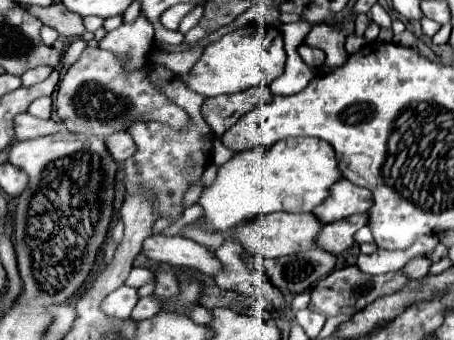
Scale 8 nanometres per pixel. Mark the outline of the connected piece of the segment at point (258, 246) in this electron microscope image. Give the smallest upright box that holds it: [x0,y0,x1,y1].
[233,212,323,258]

